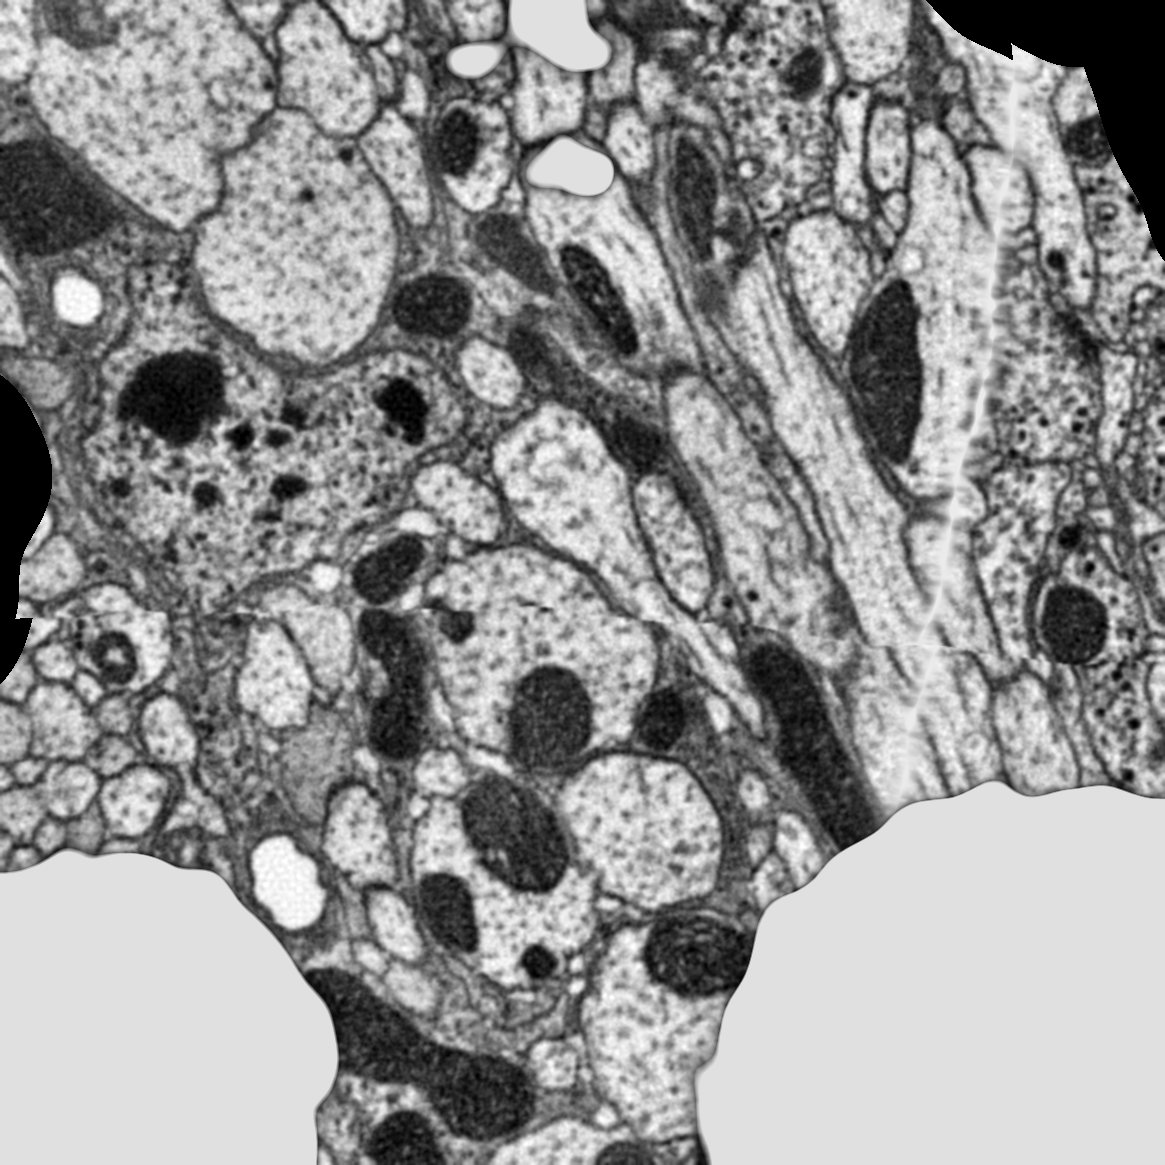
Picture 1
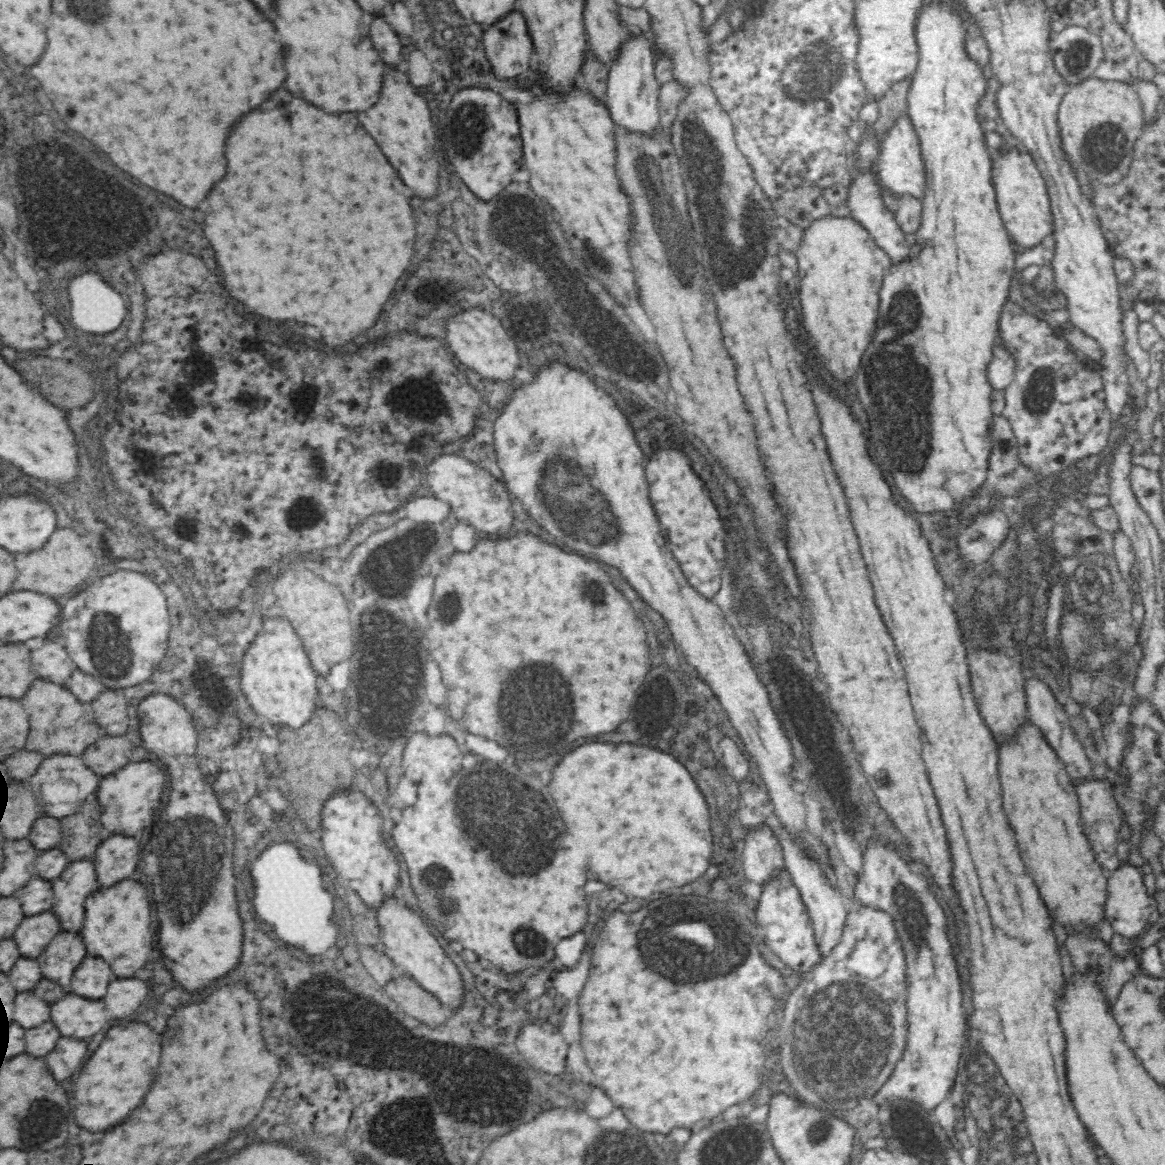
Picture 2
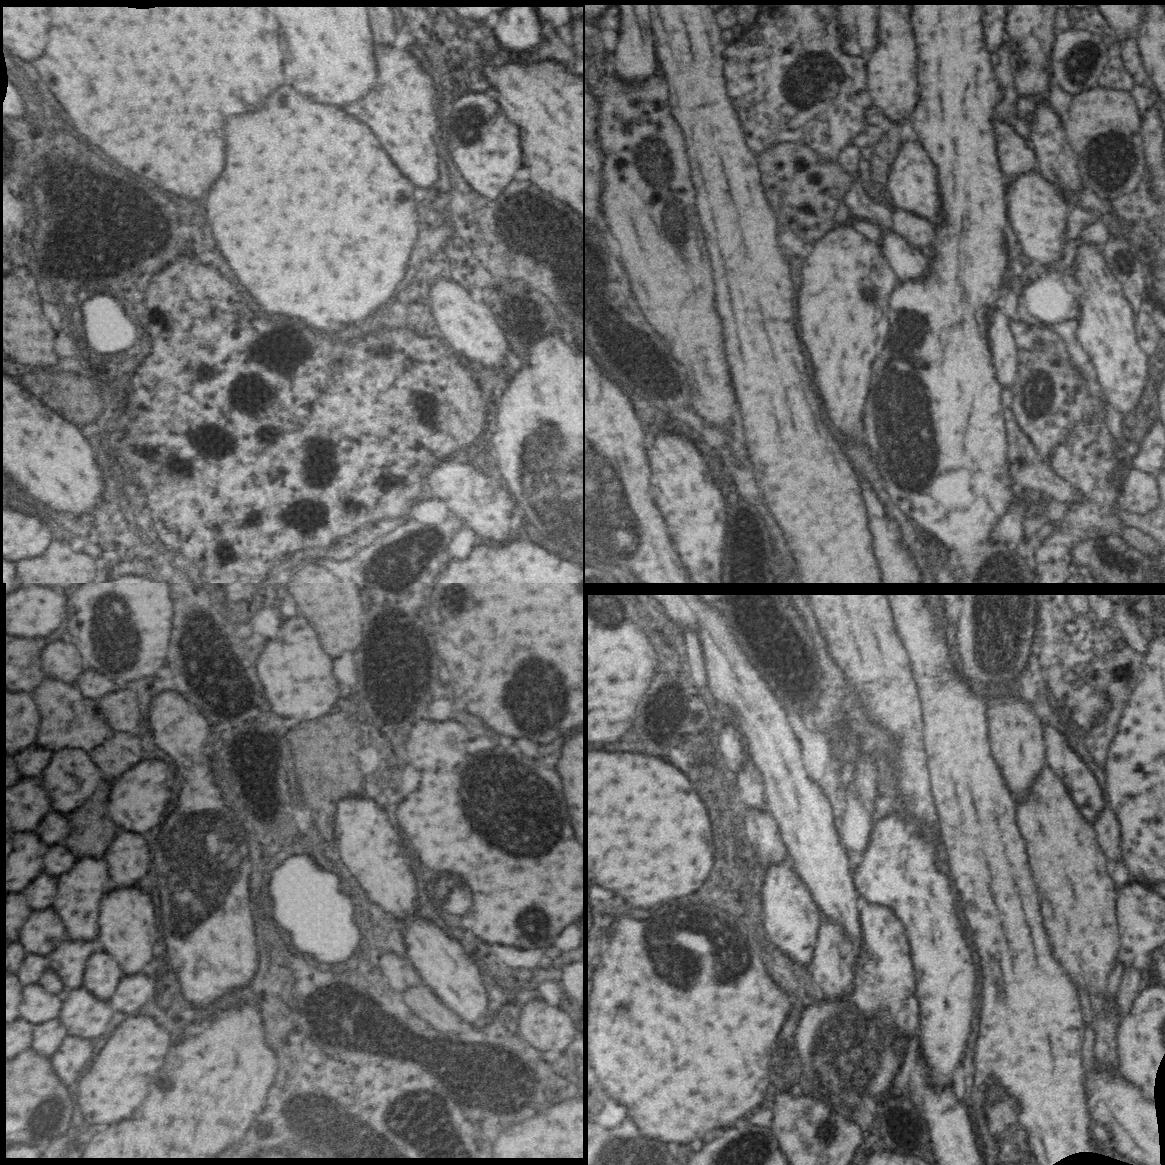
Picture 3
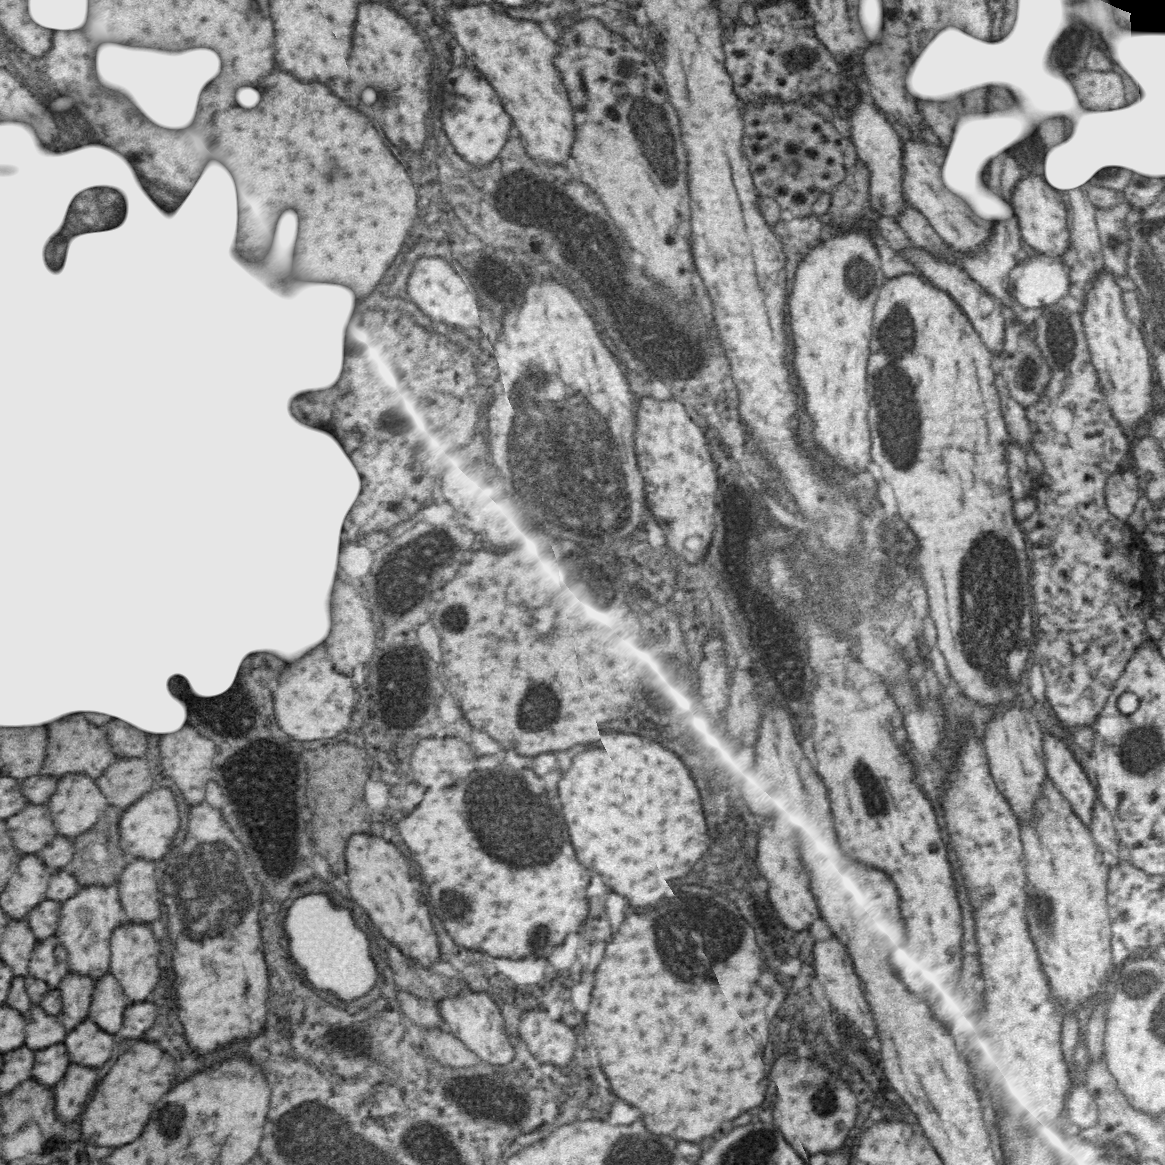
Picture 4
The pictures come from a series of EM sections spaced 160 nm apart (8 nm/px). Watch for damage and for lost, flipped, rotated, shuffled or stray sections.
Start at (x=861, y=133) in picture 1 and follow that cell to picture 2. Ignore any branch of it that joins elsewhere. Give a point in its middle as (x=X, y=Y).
(x=864, y=198)

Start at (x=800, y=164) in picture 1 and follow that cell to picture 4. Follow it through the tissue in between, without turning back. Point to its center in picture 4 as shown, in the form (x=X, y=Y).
(x=781, y=57)

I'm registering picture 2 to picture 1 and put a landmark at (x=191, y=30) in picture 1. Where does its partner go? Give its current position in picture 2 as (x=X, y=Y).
(x=202, y=23)

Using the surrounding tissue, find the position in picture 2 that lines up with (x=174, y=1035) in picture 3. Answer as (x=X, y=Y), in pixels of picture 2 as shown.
(x=168, y=1043)

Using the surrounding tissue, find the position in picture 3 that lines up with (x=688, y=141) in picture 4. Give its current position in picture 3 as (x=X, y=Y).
(x=698, y=160)

